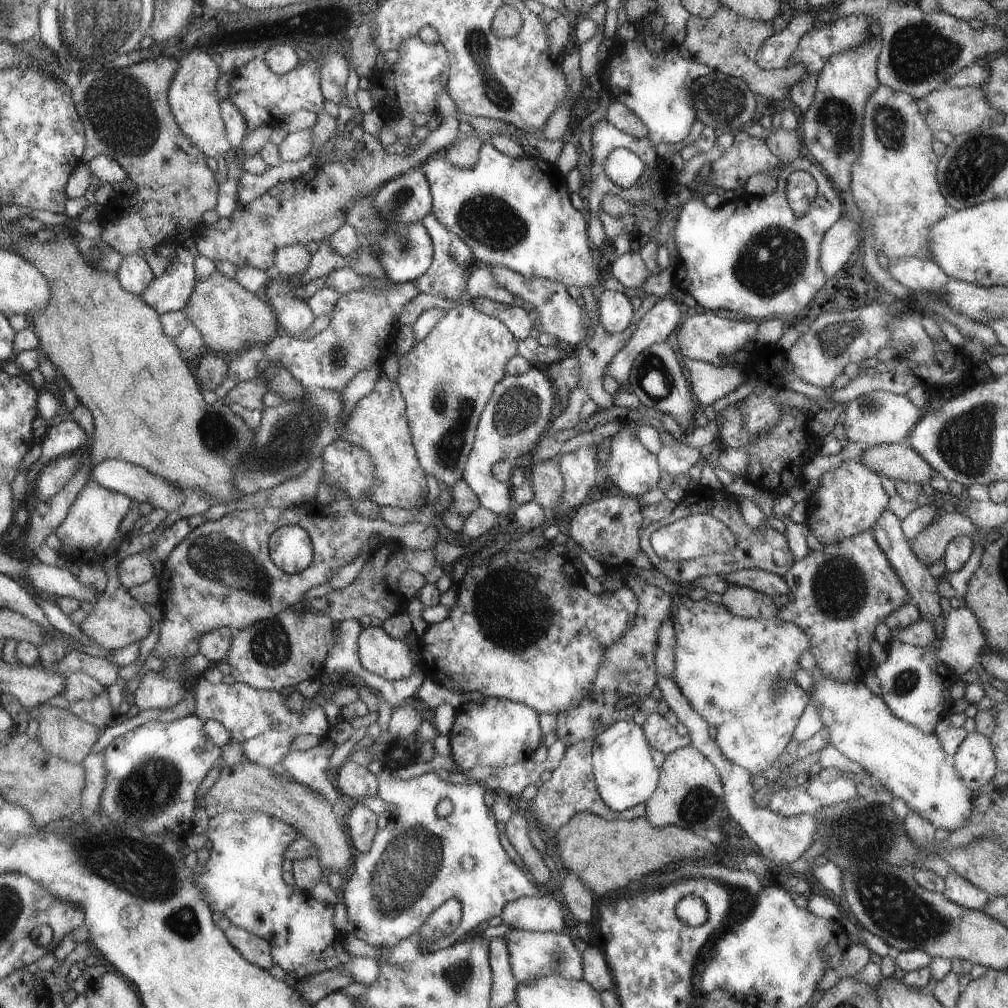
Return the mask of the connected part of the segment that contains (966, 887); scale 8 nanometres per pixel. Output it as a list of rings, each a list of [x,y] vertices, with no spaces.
[[[947,871],[943,878],[942,895],[951,902],[966,909],[980,910],[991,897],[986,892],[967,882],[961,875]]]

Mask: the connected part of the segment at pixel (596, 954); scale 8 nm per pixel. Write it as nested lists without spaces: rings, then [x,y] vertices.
[[[587,947],[581,954],[581,979],[583,979],[593,990],[602,990],[613,987],[613,980],[606,963],[604,954],[595,947]]]

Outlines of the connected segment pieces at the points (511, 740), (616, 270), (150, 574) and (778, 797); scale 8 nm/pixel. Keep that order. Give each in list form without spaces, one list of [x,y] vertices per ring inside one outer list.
[[[483,697],[480,702],[467,702],[458,707],[457,718],[448,734],[451,757],[460,770],[470,771],[472,766],[511,766],[529,758],[530,754],[542,743],[539,731],[539,715],[523,703],[495,697]]]
[[[633,251],[625,252],[613,260],[609,270],[617,282],[621,282],[624,287],[635,288],[640,294],[641,284],[650,276],[643,261],[639,258],[639,253]]]
[[[145,553],[129,555],[121,561],[121,566],[118,568],[120,583],[126,589],[145,584],[156,575],[156,567],[153,558]]]
[[[777,788],[766,808],[782,817],[792,817],[801,813],[813,815],[825,806],[820,800],[811,798],[801,788]]]

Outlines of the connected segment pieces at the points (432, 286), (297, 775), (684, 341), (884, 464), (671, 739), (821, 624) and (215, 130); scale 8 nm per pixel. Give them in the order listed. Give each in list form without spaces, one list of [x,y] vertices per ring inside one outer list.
[[[432,212],[427,214],[425,218],[422,218],[422,223],[427,227],[429,236],[432,238],[434,259],[425,274],[409,282],[415,284],[420,292],[430,293],[439,298],[449,298],[452,302],[458,301],[457,303],[459,304],[462,300],[464,301],[463,304],[471,304],[472,299],[470,301],[466,301],[464,298],[461,299],[461,294],[465,292],[465,286],[467,286],[468,266],[460,265],[450,253],[451,243],[458,238],[458,234],[449,230]]]
[[[324,742],[311,750],[291,750],[281,764],[295,781],[323,794],[333,807],[342,796],[337,784],[333,784],[333,773],[329,769],[331,756],[333,748]]]
[[[704,310],[694,316],[687,317],[683,323],[675,328],[677,348],[685,359],[702,360],[703,362],[723,366],[724,359],[741,350],[747,341],[754,341],[758,324],[745,320],[745,322],[720,318],[712,311]]]
[[[887,443],[871,445],[858,458],[875,474],[894,481],[913,481],[919,484],[927,482],[932,469],[906,443]]]
[[[648,714],[640,727],[647,744],[664,755],[676,748],[685,746],[685,744],[690,744],[689,735],[679,738],[679,735],[675,732],[675,727],[669,725],[663,715]]]
[[[869,528],[867,530],[861,531],[860,533],[851,535],[847,538],[842,538],[840,541],[836,543],[827,543],[823,545],[823,550],[811,550],[807,551],[807,554],[796,560],[788,569],[787,572],[782,576],[782,579],[785,581],[785,584],[788,586],[789,592],[789,601],[777,609],[775,618],[777,620],[791,623],[797,626],[799,630],[802,630],[810,640],[810,648],[809,651],[811,656],[815,660],[815,666],[818,667],[820,673],[825,678],[831,678],[834,681],[839,682],[852,682],[852,683],[859,683],[865,673],[872,667],[871,663],[871,655],[868,652],[868,645],[873,640],[873,630],[877,624],[880,622],[883,623],[883,619],[885,616],[898,606],[901,606],[904,602],[911,601],[908,598],[908,594],[903,588],[901,582],[897,578],[897,575],[894,573],[894,570],[890,567],[888,562],[886,561],[885,555],[883,551],[878,547],[878,544],[875,542],[873,538],[873,531]]]
[[[193,48],[178,60],[178,73],[171,83],[169,100],[171,112],[182,127],[183,132],[206,154],[213,158],[226,157],[234,152],[227,140],[225,122],[219,112],[222,99],[219,95],[220,67],[208,52]]]

